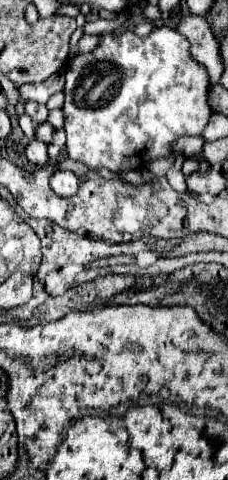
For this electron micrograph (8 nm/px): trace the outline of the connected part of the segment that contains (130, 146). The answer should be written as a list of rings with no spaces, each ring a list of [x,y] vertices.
[[[156,27],[148,37],[138,37],[130,29],[102,35],[94,51],[76,55],[66,69],[66,101],[62,107],[66,117],[66,151],[88,169],[106,169],[110,173],[140,169],[150,159],[172,153],[170,143],[174,139],[182,135],[202,135],[212,113],[208,89],[210,81],[206,71],[190,59],[188,43],[176,29]]]

